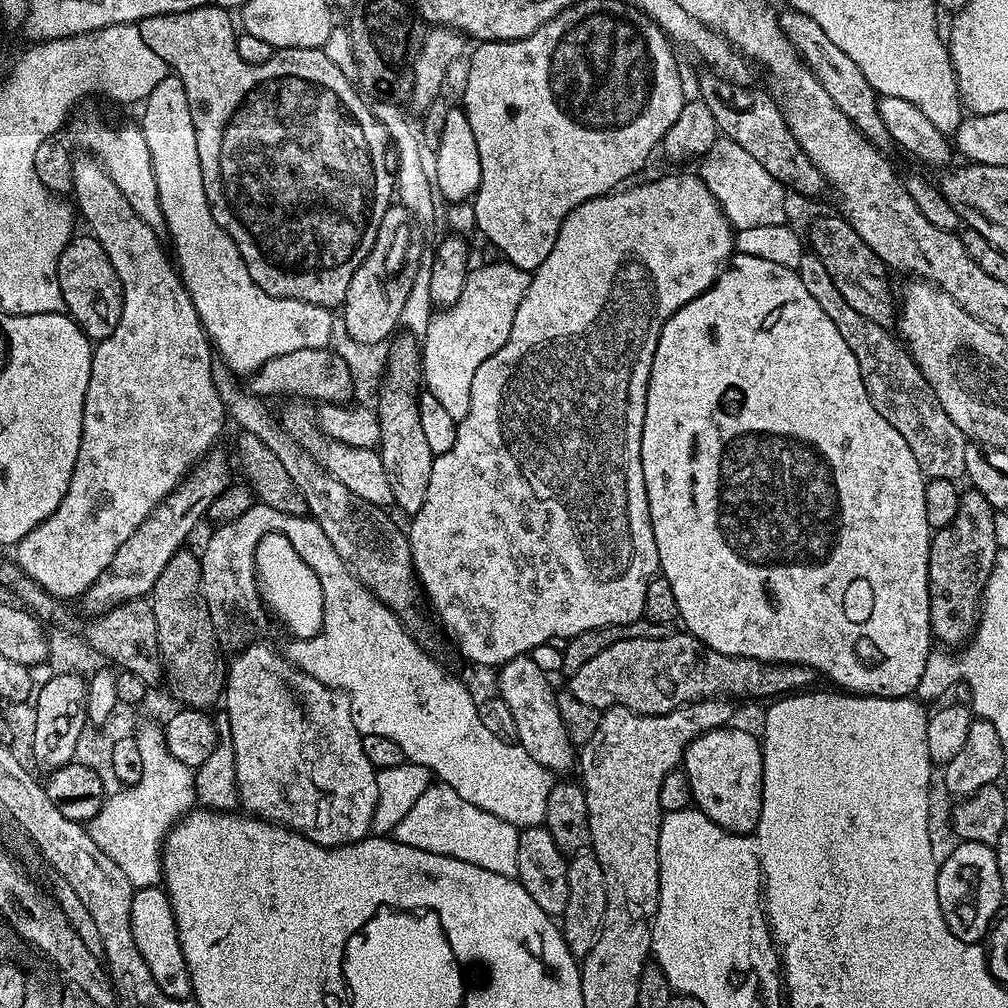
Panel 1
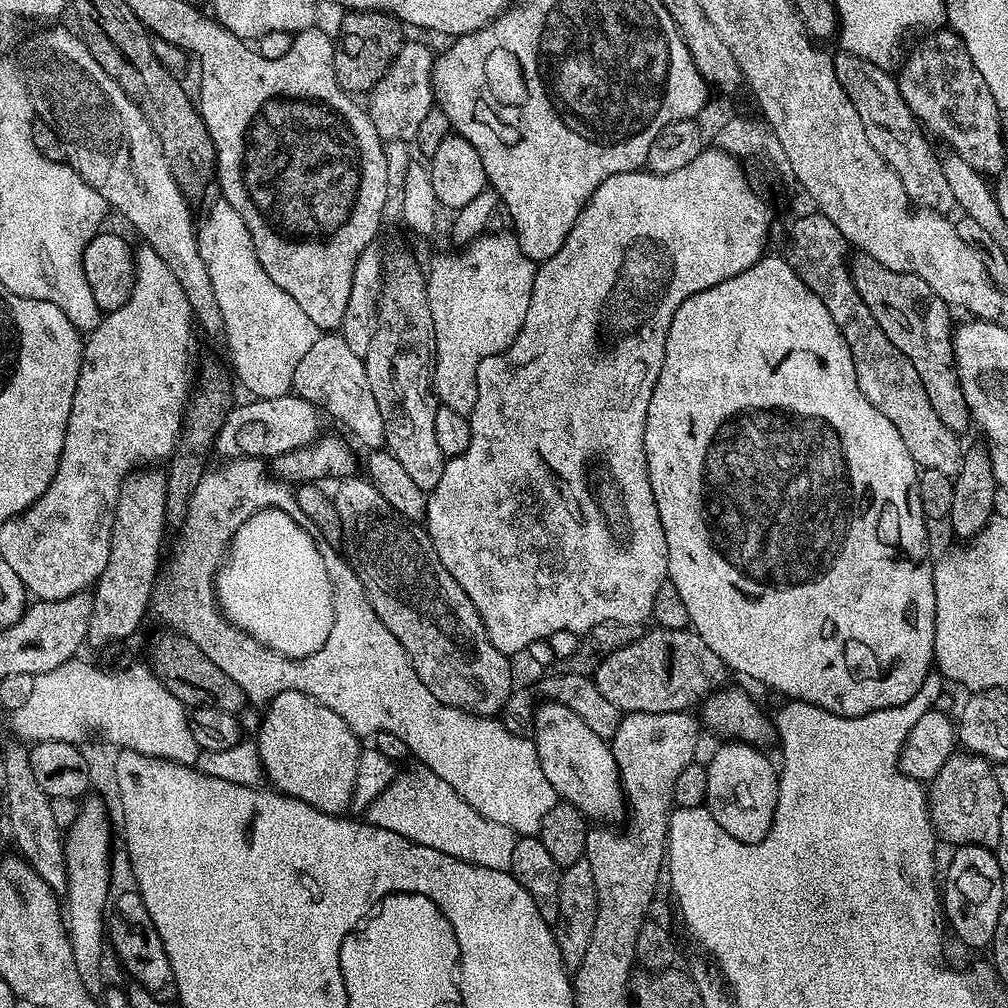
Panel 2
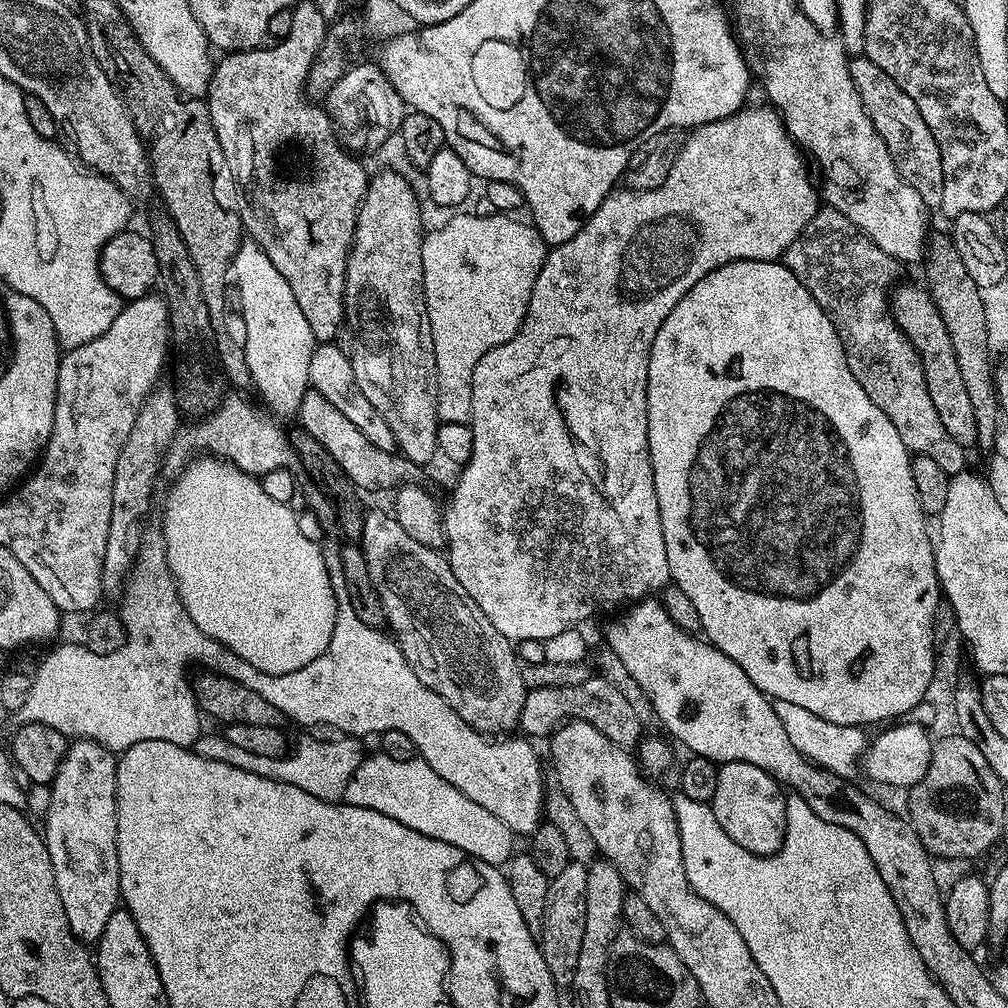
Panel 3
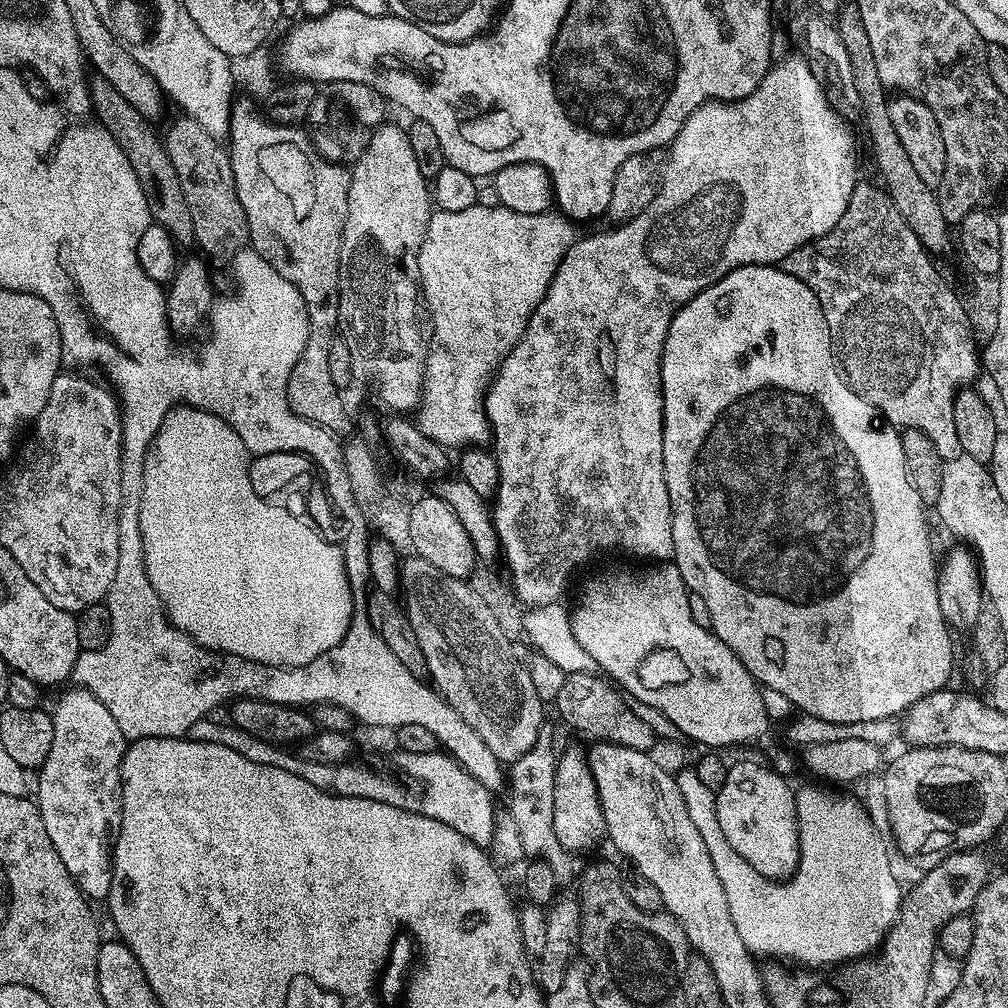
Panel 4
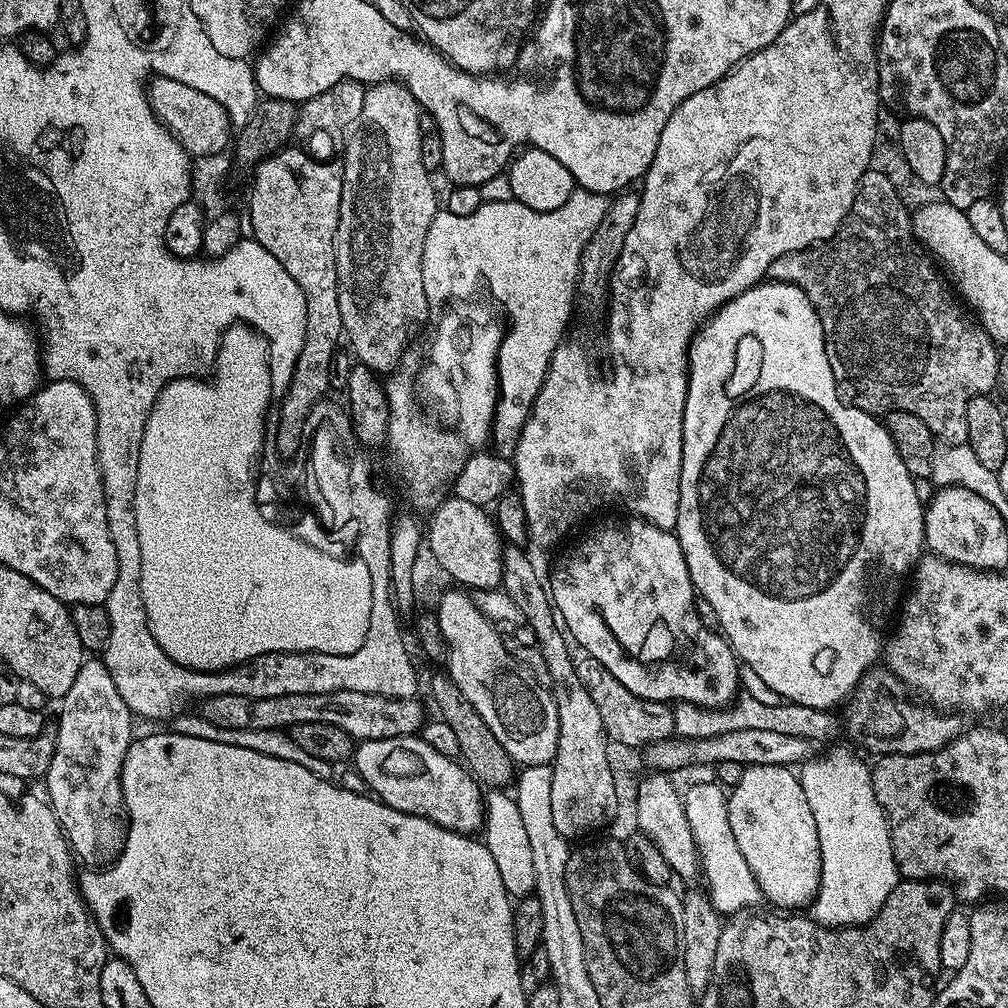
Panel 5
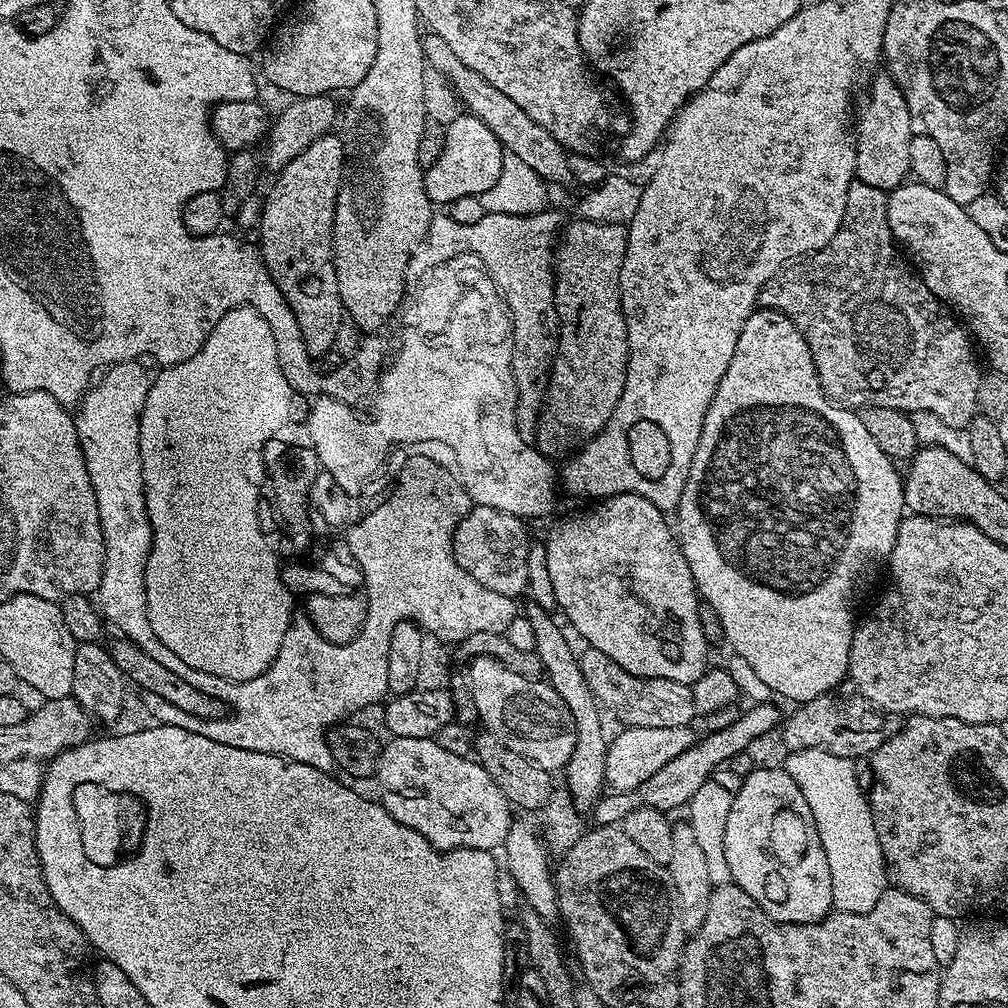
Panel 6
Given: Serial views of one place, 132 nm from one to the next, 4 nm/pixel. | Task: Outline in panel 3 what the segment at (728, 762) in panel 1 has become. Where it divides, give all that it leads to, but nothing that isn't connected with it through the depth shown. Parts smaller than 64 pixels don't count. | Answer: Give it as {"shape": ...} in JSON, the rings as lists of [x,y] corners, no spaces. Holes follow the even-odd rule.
{"shape":[[[730,762],[719,765],[717,789],[711,800],[714,818],[722,830],[738,846],[756,856],[773,856],[784,845],[786,830],[785,789],[766,770],[750,766],[750,762]]]}

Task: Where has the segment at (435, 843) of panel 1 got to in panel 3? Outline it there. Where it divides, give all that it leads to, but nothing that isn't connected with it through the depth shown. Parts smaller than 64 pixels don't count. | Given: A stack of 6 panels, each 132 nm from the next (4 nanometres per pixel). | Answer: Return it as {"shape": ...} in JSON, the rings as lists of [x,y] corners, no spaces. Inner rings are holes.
{"shape":[[[383,754],[368,757],[365,755],[346,785],[343,803],[378,810],[378,814],[386,814],[402,822],[402,826],[410,826],[410,830],[418,830],[418,834],[426,834],[426,838],[446,842],[450,846],[458,846],[458,850],[462,850],[472,859],[481,860],[487,864],[504,866],[514,855],[514,849],[512,849],[514,834],[508,829],[506,822],[494,818],[494,814],[478,806],[478,802],[470,802],[470,798],[466,798],[462,790],[450,786],[446,778],[442,778],[425,760],[419,758],[398,761]]]}

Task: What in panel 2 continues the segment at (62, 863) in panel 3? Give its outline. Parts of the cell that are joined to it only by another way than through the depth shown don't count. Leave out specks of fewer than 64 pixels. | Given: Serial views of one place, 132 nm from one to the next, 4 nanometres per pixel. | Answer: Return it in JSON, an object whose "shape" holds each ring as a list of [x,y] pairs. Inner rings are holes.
{"shape":[[[85,799],[79,805],[80,813],[68,830],[66,828],[63,837],[68,901],[63,901],[62,916],[66,921],[68,941],[74,954],[74,966],[78,966],[78,978],[82,978],[82,986],[86,986],[90,995],[100,998],[106,987],[104,948],[106,952],[106,913],[110,908],[108,883],[112,880],[112,864],[108,861],[108,855],[112,852],[112,836],[108,830],[110,816],[104,801],[93,799]]]}

